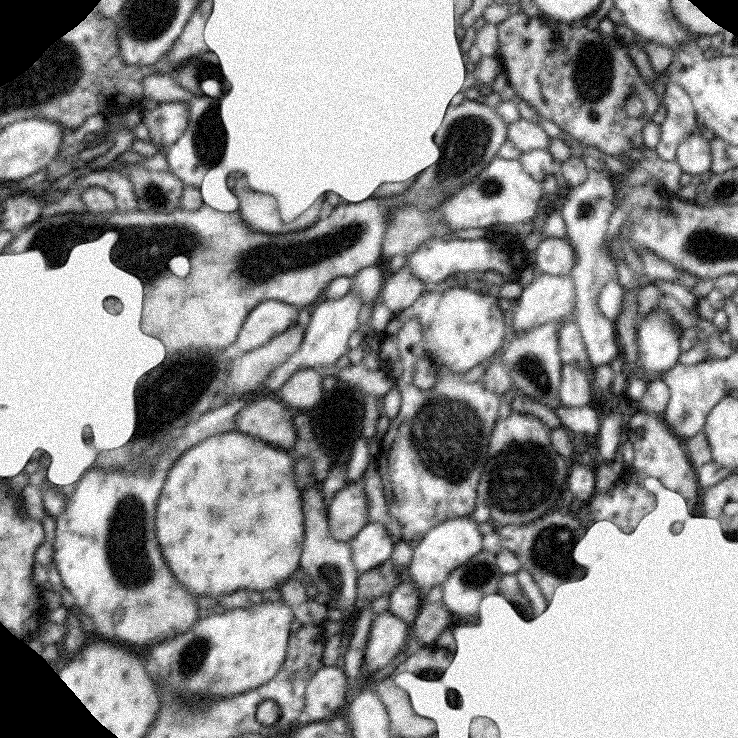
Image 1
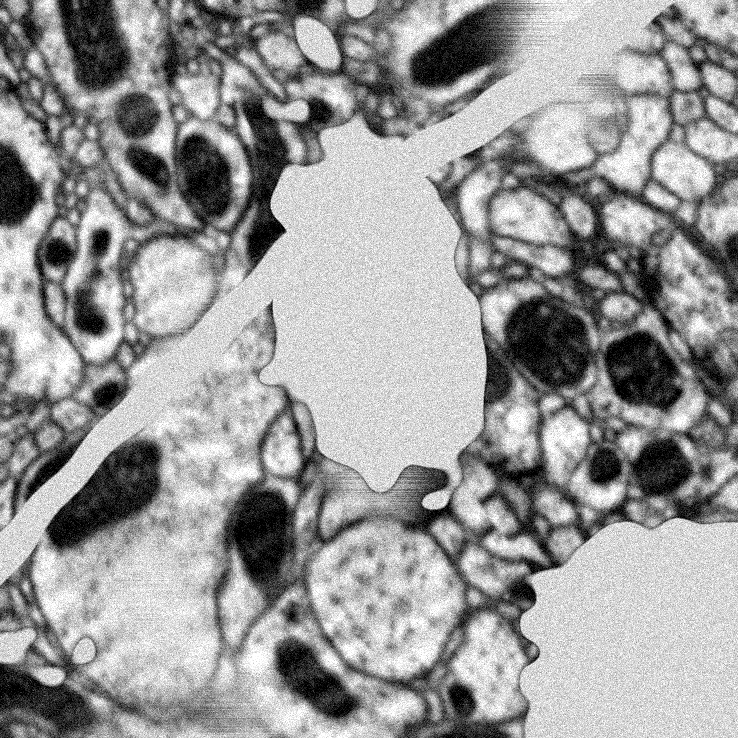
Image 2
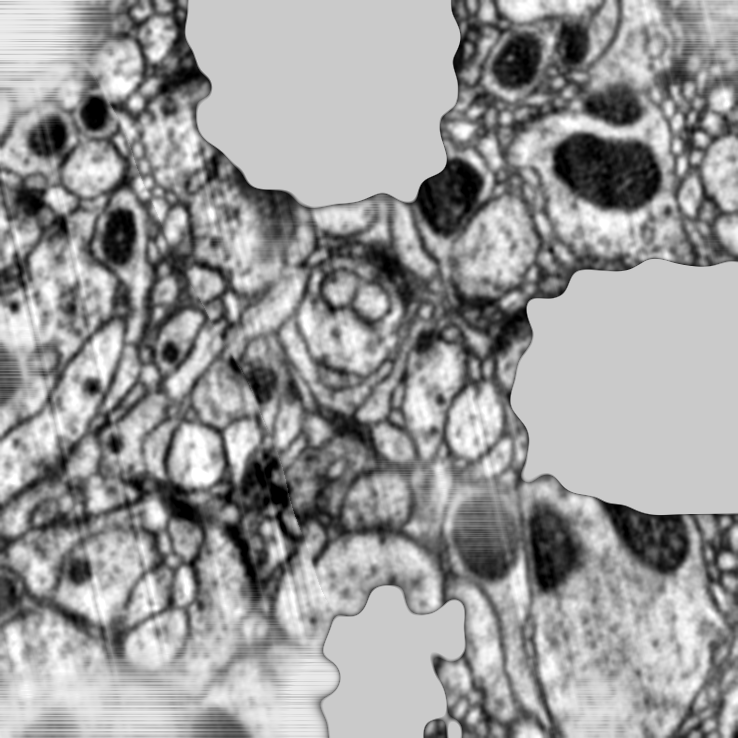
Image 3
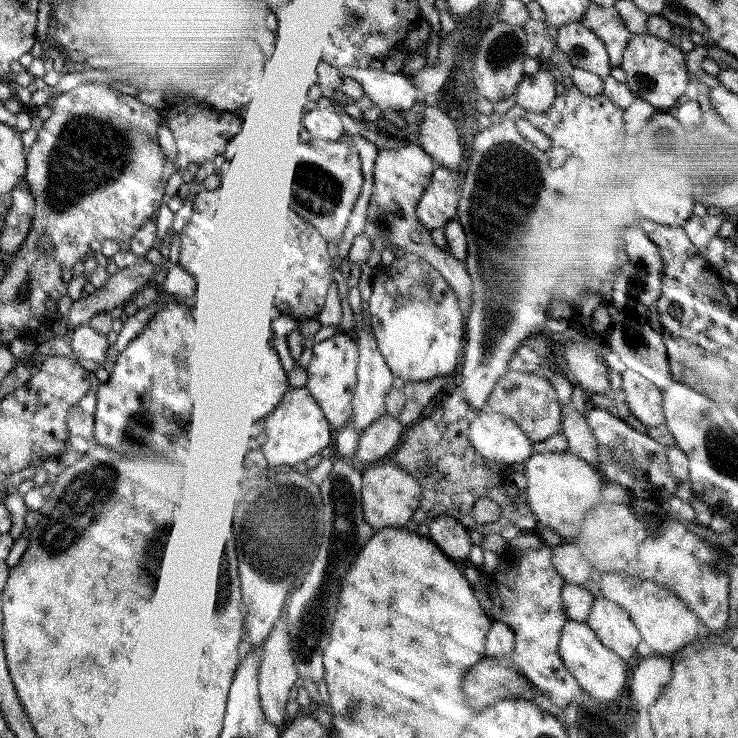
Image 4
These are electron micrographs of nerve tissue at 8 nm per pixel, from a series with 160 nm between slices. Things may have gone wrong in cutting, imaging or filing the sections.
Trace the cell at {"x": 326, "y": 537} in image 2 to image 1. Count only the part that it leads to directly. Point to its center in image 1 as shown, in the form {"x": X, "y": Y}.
{"x": 267, "y": 420}

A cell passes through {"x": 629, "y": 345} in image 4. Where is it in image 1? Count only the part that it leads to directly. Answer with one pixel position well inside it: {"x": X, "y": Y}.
{"x": 694, "y": 391}

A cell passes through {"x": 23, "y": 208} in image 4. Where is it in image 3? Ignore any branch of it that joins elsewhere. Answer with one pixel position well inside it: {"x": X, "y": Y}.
{"x": 690, "y": 195}

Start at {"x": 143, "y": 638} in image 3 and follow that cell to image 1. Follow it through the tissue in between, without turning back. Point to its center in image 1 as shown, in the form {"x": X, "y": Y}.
{"x": 368, "y": 721}

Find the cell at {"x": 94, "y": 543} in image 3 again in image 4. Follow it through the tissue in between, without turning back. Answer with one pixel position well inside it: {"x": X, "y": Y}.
{"x": 665, "y": 623}

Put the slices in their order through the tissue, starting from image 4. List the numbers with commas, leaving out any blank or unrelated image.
4, 3, 1, 2

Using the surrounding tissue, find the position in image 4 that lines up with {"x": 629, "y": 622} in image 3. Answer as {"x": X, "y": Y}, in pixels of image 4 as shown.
{"x": 83, "y": 602}

